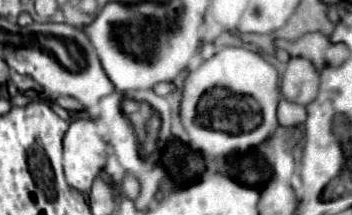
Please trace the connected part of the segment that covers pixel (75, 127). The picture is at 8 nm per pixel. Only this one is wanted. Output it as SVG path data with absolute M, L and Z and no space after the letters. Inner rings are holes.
M92 119L72 121L64 135L64 173L68 185L82 193L88 193L94 177L104 169L104 165L106 165L106 143L98 135L96 123Z

